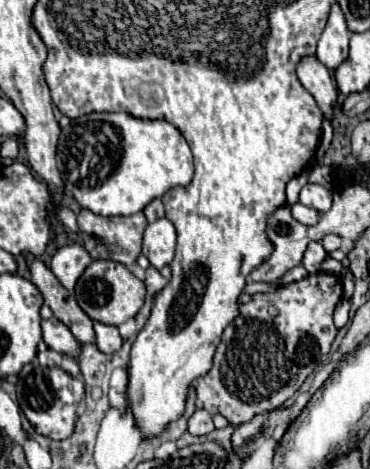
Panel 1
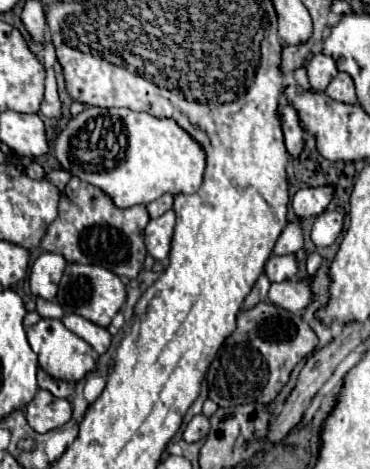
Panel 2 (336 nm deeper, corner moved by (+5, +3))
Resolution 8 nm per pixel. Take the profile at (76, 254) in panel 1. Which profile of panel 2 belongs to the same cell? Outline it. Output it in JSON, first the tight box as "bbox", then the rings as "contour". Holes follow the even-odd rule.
{"bbox":[30,253,66,299],"contour":[[[40,253],[30,269],[30,289],[34,295],[54,299],[66,269],[66,259],[58,253]]]}

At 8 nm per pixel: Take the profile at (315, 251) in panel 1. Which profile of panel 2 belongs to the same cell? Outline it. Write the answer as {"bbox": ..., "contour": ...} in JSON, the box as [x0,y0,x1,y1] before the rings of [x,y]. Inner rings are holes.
{"bbox":[266,255,298,281],"contour":[[[272,255],[266,261],[266,275],[270,281],[286,281],[298,273],[298,259],[296,255]]]}

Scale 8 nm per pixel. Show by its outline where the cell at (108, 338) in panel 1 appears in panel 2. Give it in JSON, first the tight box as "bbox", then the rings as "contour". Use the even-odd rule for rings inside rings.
{"bbox":[62,313,110,355],"contour":[[[74,313],[64,315],[62,323],[70,331],[74,331],[76,335],[80,335],[88,345],[92,345],[92,349],[98,355],[102,355],[102,353],[106,353],[110,349],[110,333],[104,327],[100,327],[100,325],[88,321],[84,317],[80,317],[80,315],[74,315]]]}

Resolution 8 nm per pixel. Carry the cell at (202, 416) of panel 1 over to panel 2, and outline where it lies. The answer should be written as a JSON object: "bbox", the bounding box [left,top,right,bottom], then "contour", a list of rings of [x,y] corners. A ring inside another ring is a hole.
{"bbox":[184,415,210,443],"contour":[[[196,415],[184,429],[184,441],[188,443],[194,443],[194,441],[200,441],[208,435],[210,431],[210,421],[206,415]]]}

